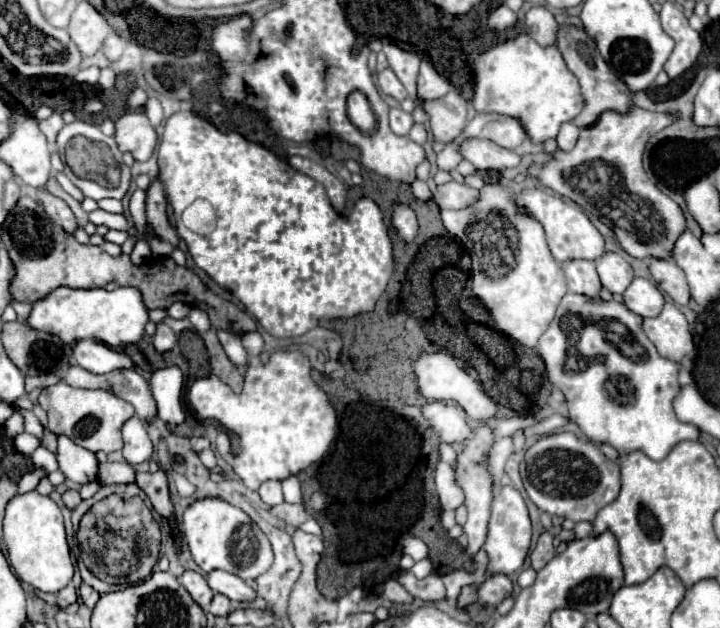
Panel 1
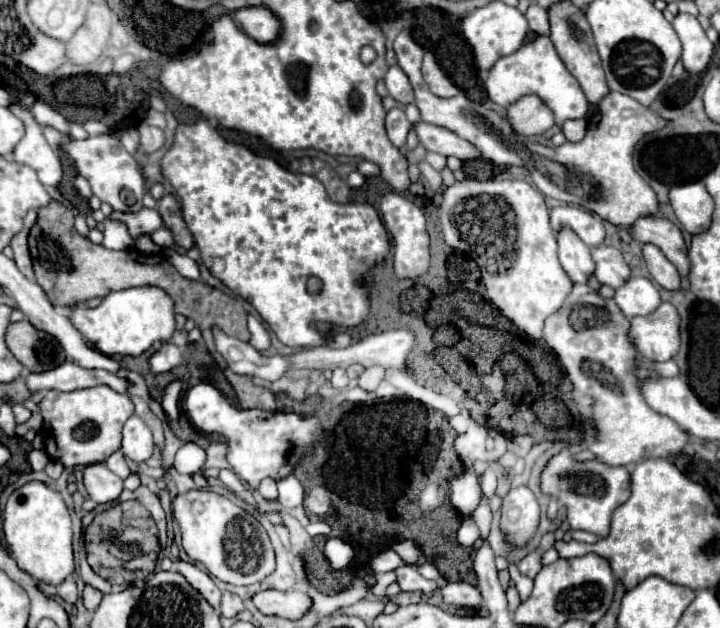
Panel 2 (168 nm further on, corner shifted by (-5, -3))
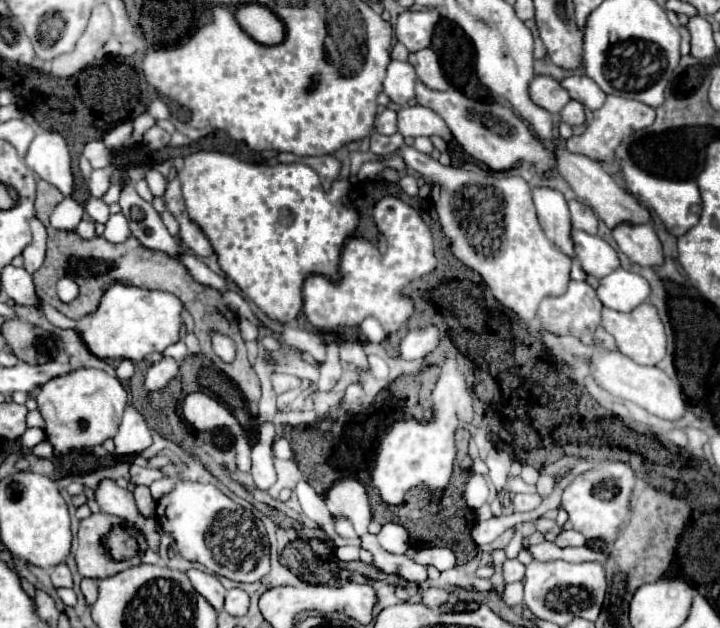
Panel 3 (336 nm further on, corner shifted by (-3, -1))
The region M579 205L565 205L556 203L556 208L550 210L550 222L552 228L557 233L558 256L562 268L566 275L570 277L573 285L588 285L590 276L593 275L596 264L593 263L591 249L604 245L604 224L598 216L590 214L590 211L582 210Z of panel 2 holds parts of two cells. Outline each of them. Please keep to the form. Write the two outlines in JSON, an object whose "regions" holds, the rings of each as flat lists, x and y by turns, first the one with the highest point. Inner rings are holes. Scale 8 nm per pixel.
{"regions":[[[556,203,556,208,550,210,550,222,555,233,560,229,567,229,580,237,580,240,590,247,598,248,604,245,604,224,598,216,590,214,590,211,582,210,579,205,565,205]],[[560,229,556,238,559,261,570,281,573,285,588,285,588,280,596,268,590,247,571,230]]]}

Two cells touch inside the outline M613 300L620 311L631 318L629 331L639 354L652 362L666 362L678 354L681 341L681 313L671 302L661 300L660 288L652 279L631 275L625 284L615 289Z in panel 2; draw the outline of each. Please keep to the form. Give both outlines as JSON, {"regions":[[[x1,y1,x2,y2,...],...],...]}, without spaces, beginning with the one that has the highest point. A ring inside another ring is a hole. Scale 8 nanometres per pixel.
{"regions":[[[631,275,620,288,615,289,613,300,616,301,620,311,631,319,635,316,652,314,663,301,660,288,652,279,634,275]],[[662,301,648,316,633,317,629,331,638,353,652,362,672,360,680,350,681,318,679,309,669,301]]]}

